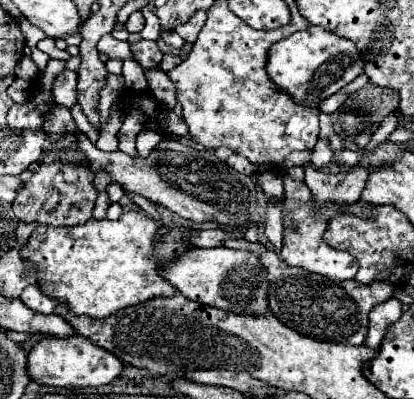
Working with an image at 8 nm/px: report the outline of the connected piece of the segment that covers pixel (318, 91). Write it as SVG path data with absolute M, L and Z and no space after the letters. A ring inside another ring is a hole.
M310 25L308 29L298 31L270 47L266 73L286 95L292 97L294 103L320 109L320 103L354 81L362 73L362 67L362 53L354 43L338 39L334 33L322 27Z

